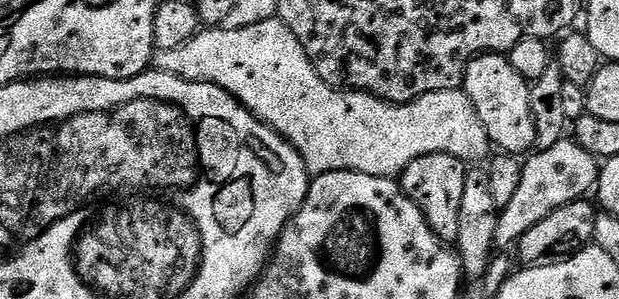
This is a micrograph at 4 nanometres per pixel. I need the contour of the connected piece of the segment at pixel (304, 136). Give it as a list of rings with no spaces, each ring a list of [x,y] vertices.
[[[279,17],[262,20],[262,24],[250,24],[250,28],[204,28],[182,48],[161,50],[154,58],[155,69],[163,74],[173,74],[191,82],[213,82],[225,92],[235,96],[241,106],[248,109],[255,118],[263,120],[276,130],[302,156],[309,175],[325,174],[335,170],[353,170],[366,176],[396,178],[403,174],[413,160],[427,154],[449,154],[465,164],[476,164],[479,158],[489,157],[488,133],[478,120],[474,104],[463,89],[439,90],[412,102],[383,102],[363,90],[342,90],[326,84],[318,76],[310,56],[302,48],[298,36],[286,28]]]

